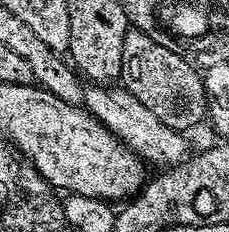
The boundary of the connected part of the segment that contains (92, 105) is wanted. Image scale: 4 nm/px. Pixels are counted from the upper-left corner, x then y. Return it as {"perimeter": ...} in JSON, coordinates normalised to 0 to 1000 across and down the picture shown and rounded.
{"perimeter":[[[441,358],[393,362],[367,388],[362,453],[655,716],[751,720],[795,707],[830,672],[825,608],[808,595],[821,586],[786,556],[729,547],[729,530],[712,530],[694,496],[642,478],[642,461],[624,461],[624,444],[607,444],[607,427],[590,427],[590,409],[572,409],[537,375],[463,375]]]}

